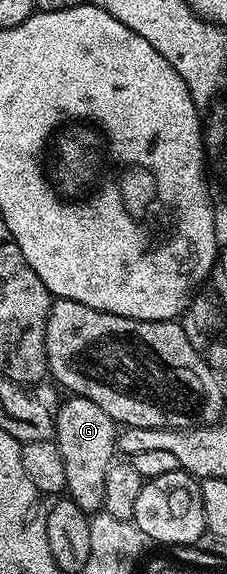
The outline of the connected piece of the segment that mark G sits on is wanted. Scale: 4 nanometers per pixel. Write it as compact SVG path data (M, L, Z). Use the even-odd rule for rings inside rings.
M77 396L67 399L54 414L53 437L53 441L58 444L64 490L80 509L98 512L102 510L104 500L104 480L108 476L108 468L116 458L116 443L120 430L112 416L108 416L108 412L100 408L100 404L92 404L92 400Z

